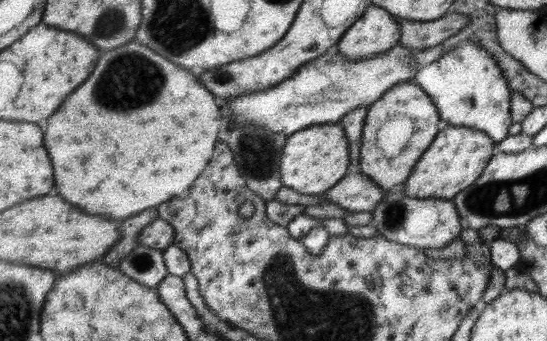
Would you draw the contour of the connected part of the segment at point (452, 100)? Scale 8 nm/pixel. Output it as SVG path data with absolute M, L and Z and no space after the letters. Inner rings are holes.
M458 41L454 49L419 68L413 82L430 98L440 120L484 132L494 143L506 137L511 123L508 83L498 67L498 61L474 41Z

